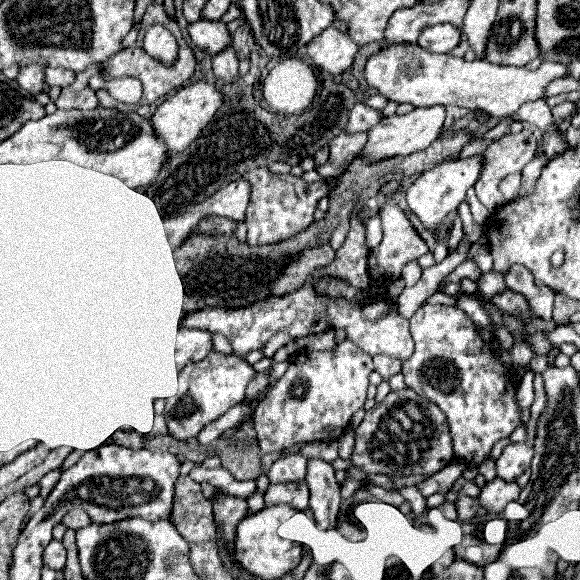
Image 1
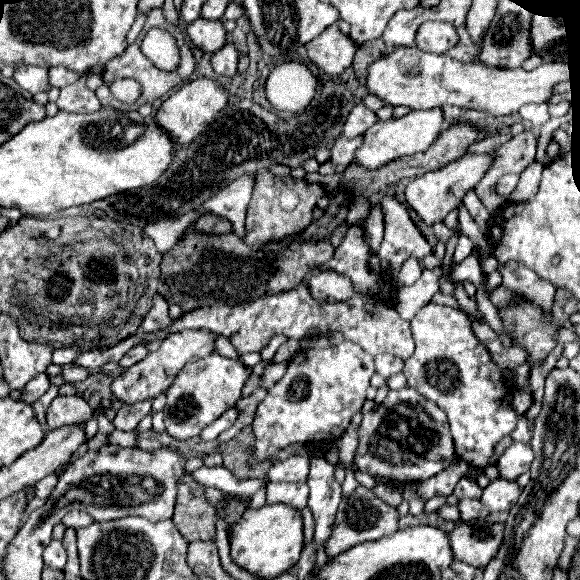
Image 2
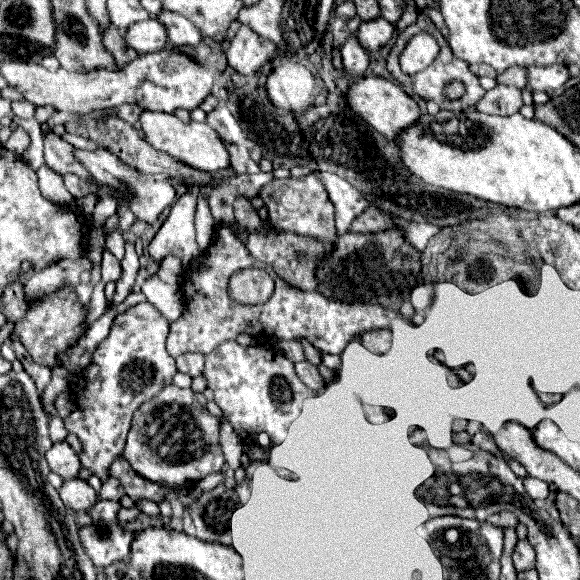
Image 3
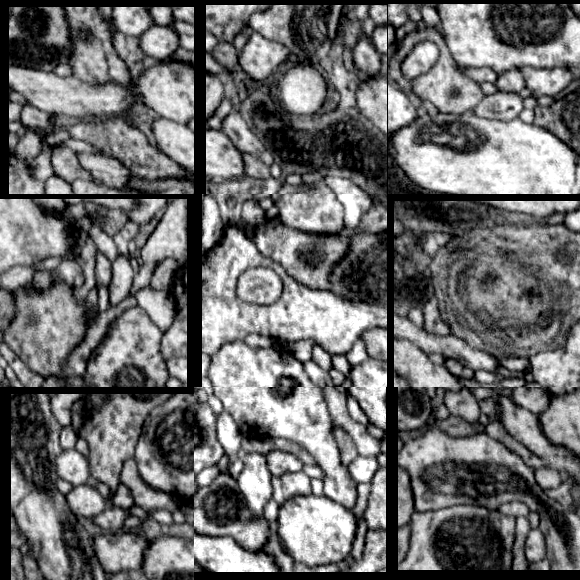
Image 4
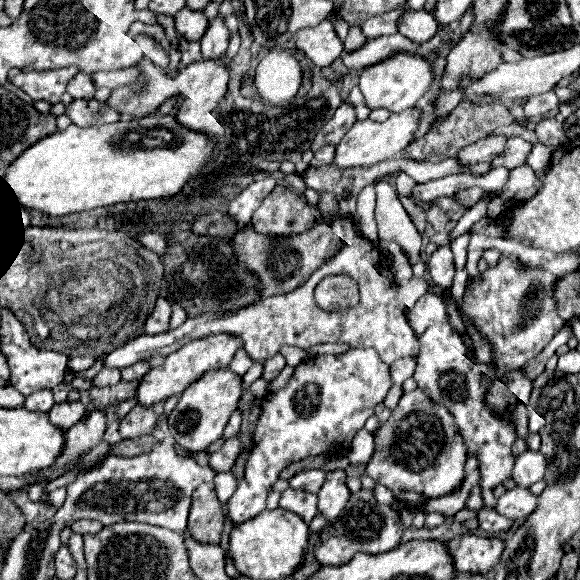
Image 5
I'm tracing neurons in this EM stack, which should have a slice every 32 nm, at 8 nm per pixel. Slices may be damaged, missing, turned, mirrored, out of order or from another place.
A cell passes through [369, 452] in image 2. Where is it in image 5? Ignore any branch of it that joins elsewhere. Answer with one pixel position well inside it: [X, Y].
[419, 454]

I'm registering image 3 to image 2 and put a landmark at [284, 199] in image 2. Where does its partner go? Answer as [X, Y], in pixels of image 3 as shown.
[295, 199]

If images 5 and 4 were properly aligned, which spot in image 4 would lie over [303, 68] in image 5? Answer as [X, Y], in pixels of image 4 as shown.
[279, 81]

